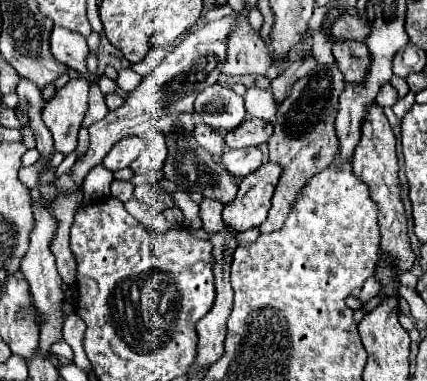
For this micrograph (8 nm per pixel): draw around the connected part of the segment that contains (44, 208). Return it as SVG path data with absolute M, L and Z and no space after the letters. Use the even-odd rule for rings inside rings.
M40 194L40 198L32 200L32 212L34 212L34 228L30 232L28 252L22 258L20 266L22 266L22 274L26 276L26 280L30 284L32 300L34 300L36 308L46 318L46 322L42 324L42 330L40 330L40 346L38 346L38 352L46 354L48 348L50 348L50 344L62 338L62 324L64 324L64 318L62 318L62 312L60 312L60 304L64 300L62 280L60 280L60 276L56 272L56 260L54 260L52 250L50 250L50 244L52 244L54 232L58 230L56 228L58 224L54 224L54 216L50 216L50 202L44 202L44 194Z

